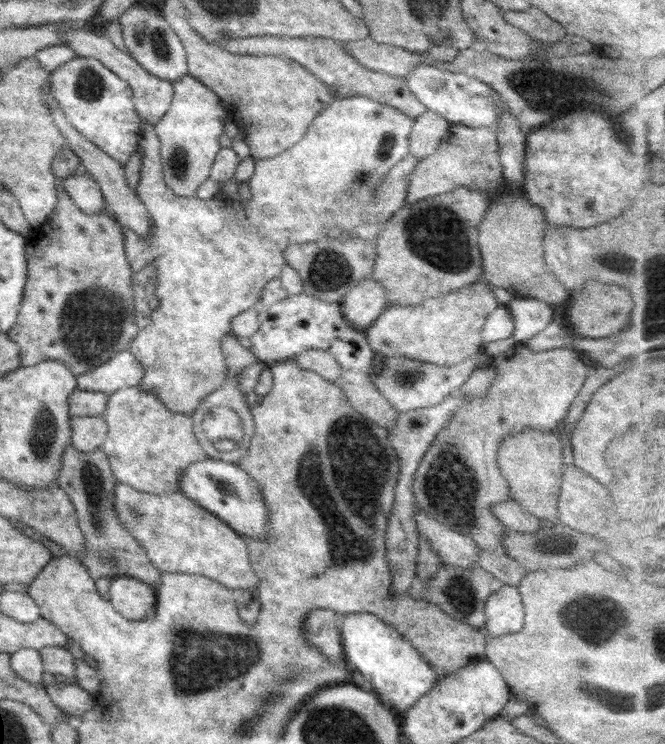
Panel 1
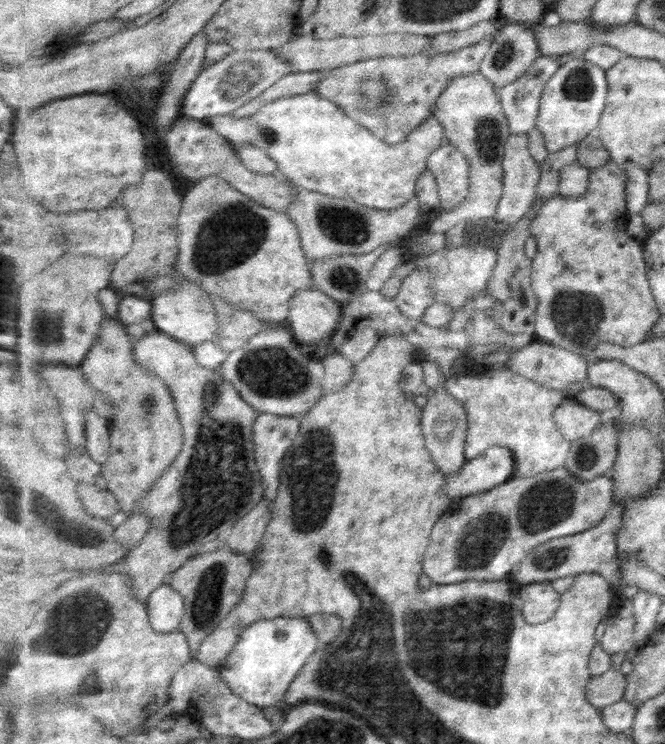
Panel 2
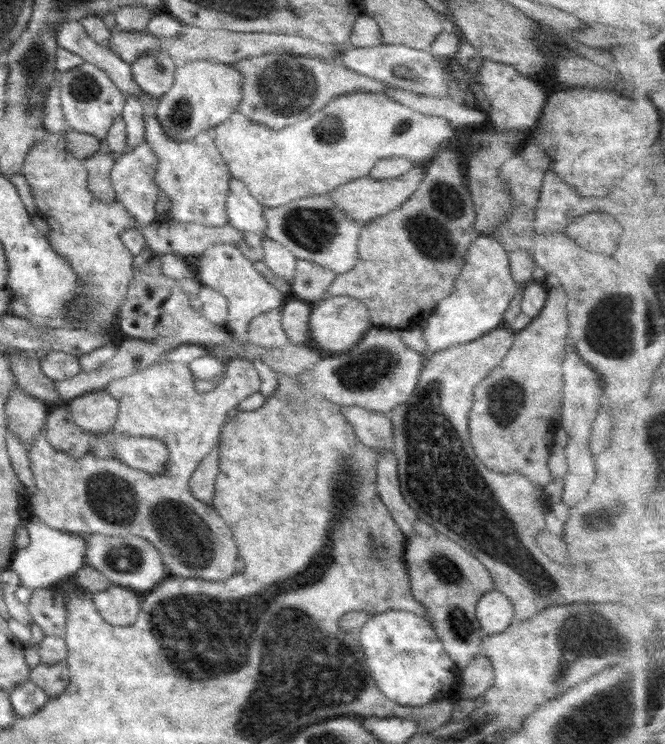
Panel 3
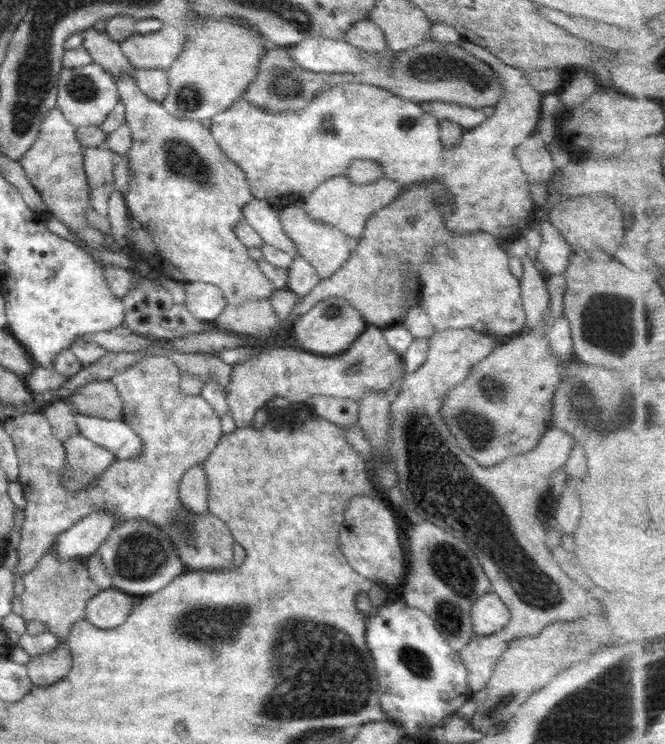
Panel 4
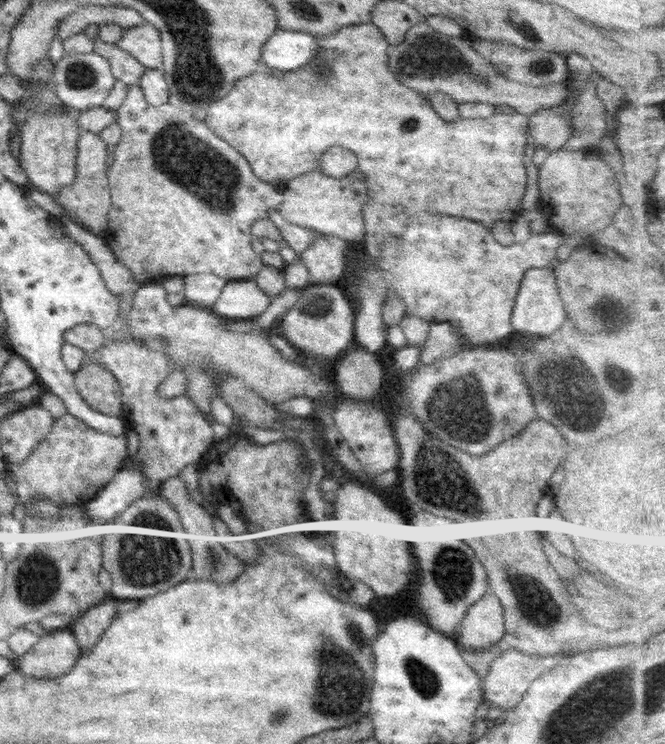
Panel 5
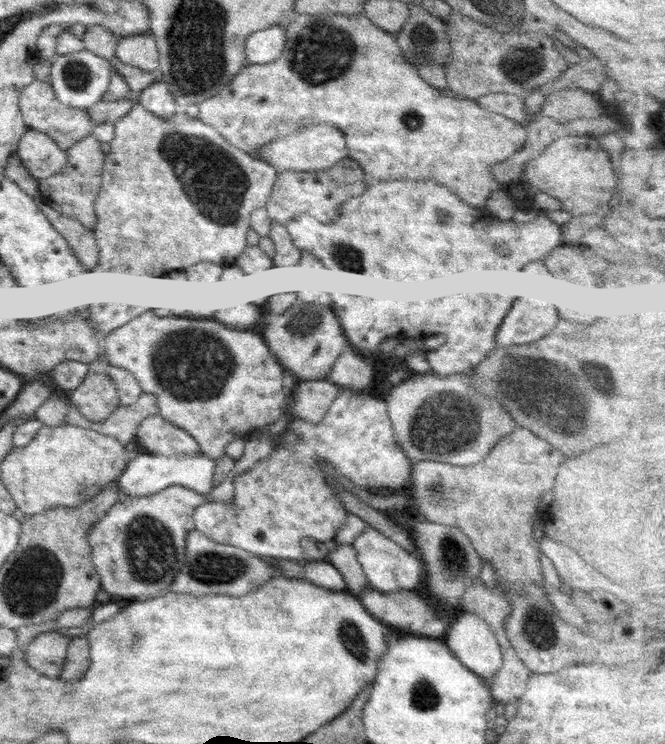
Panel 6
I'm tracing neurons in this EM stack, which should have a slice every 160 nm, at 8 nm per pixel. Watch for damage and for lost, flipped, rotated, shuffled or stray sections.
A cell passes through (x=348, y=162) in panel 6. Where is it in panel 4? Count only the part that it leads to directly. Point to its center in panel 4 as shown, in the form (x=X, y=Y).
(x=345, y=206)

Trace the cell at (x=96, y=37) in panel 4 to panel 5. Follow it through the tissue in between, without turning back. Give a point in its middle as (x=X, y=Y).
(x=124, y=67)

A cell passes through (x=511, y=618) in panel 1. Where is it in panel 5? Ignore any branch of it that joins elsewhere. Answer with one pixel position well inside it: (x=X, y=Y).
(x=484, y=625)

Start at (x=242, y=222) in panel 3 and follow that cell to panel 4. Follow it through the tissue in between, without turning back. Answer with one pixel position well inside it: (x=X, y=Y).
(x=263, y=217)

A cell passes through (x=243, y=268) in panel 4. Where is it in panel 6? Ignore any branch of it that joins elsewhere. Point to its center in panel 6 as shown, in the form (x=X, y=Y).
(x=174, y=193)

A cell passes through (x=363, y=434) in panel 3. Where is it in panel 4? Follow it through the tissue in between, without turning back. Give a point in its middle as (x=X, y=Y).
(x=344, y=413)

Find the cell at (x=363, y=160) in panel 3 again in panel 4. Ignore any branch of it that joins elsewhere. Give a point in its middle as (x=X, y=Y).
(x=286, y=157)

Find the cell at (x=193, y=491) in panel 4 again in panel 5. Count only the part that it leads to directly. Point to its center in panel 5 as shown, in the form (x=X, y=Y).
(x=210, y=562)

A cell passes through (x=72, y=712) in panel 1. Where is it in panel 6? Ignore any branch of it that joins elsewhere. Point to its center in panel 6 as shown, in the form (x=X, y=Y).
(x=47, y=653)

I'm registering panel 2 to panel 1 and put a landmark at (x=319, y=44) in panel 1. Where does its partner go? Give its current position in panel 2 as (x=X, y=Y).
(x=345, y=44)

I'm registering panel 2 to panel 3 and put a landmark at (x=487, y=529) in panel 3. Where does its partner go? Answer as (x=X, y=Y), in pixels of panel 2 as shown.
(x=177, y=529)

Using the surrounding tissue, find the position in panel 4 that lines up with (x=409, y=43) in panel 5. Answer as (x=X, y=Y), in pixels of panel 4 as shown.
(x=409, y=44)

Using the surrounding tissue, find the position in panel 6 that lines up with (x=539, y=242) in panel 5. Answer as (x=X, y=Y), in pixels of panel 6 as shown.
(x=539, y=239)

